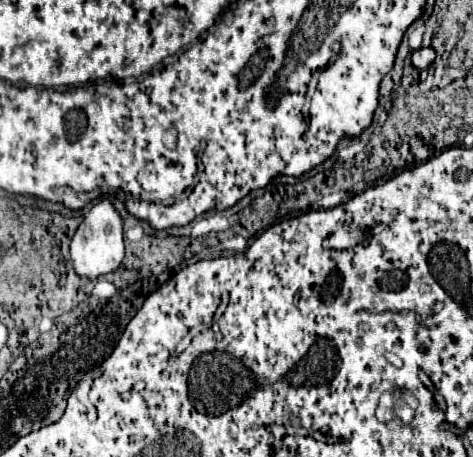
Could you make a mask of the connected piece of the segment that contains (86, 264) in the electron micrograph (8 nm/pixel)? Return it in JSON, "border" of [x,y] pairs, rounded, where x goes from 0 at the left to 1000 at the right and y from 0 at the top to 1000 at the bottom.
{"border":[[[226,435],[197,449],[192,462],[184,462],[180,479],[171,484],[171,492],[150,527],[150,571],[154,571],[159,597],[167,606],[184,606],[184,611],[205,611],[214,602],[226,602],[256,580],[256,571],[260,571],[260,492],[256,492],[252,466]]]}

